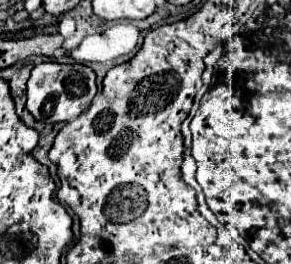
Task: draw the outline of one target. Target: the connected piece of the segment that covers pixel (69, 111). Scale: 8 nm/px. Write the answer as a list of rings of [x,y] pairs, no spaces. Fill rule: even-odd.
[[[43,62],[33,68],[31,78],[27,82],[27,110],[39,122],[47,122],[47,124],[71,122],[73,118],[81,116],[89,108],[95,94],[97,94],[95,72],[89,66]]]

